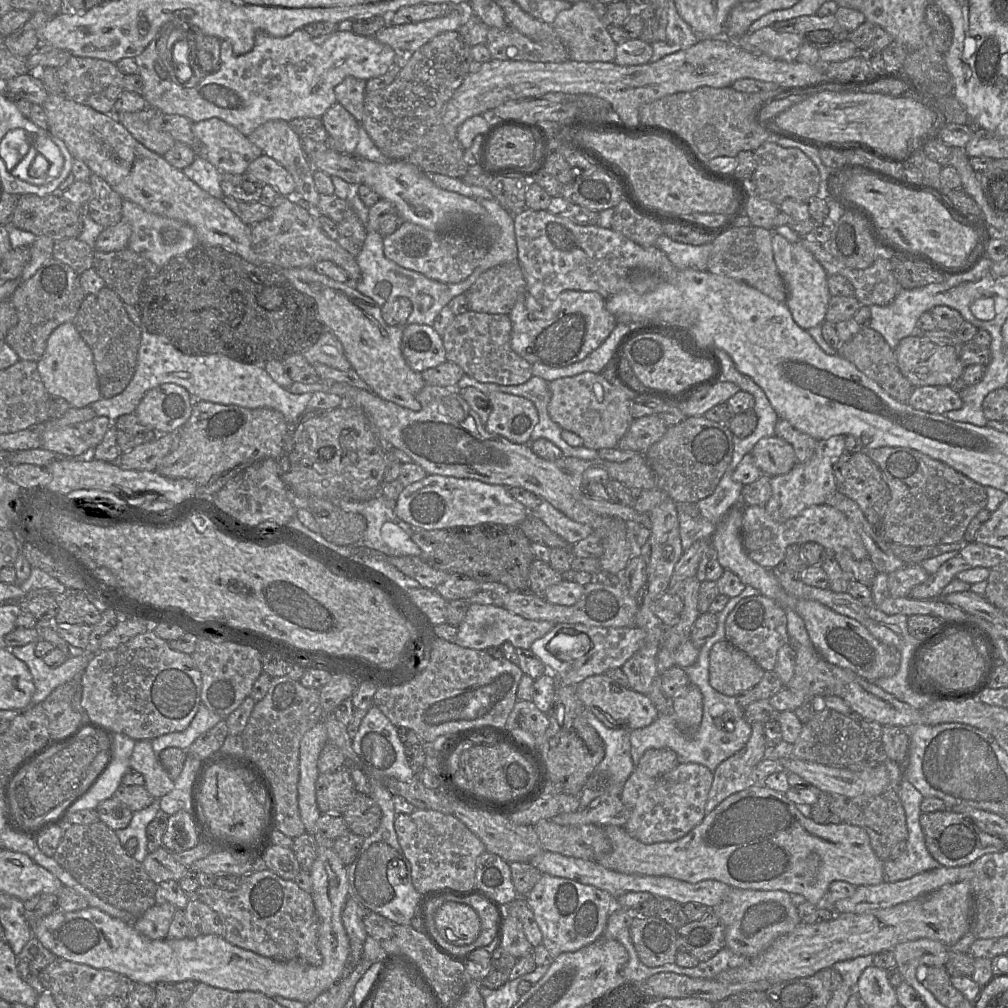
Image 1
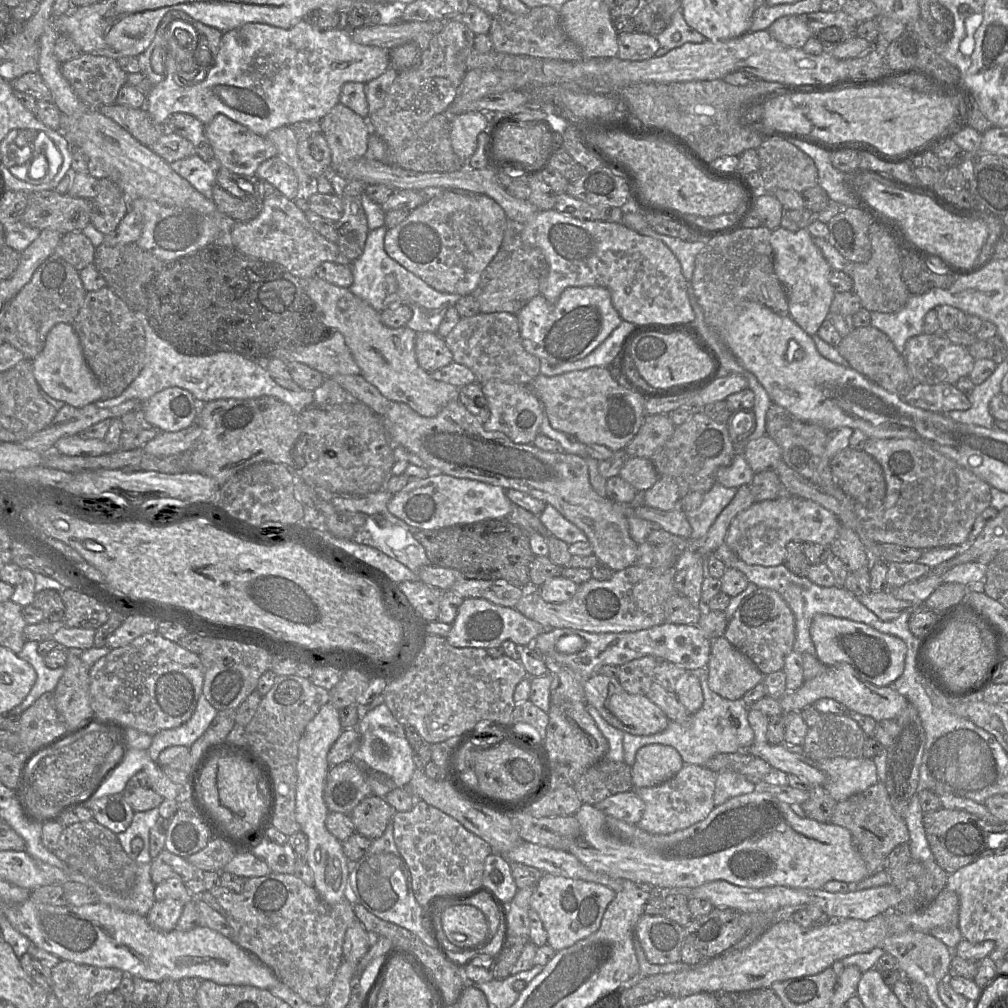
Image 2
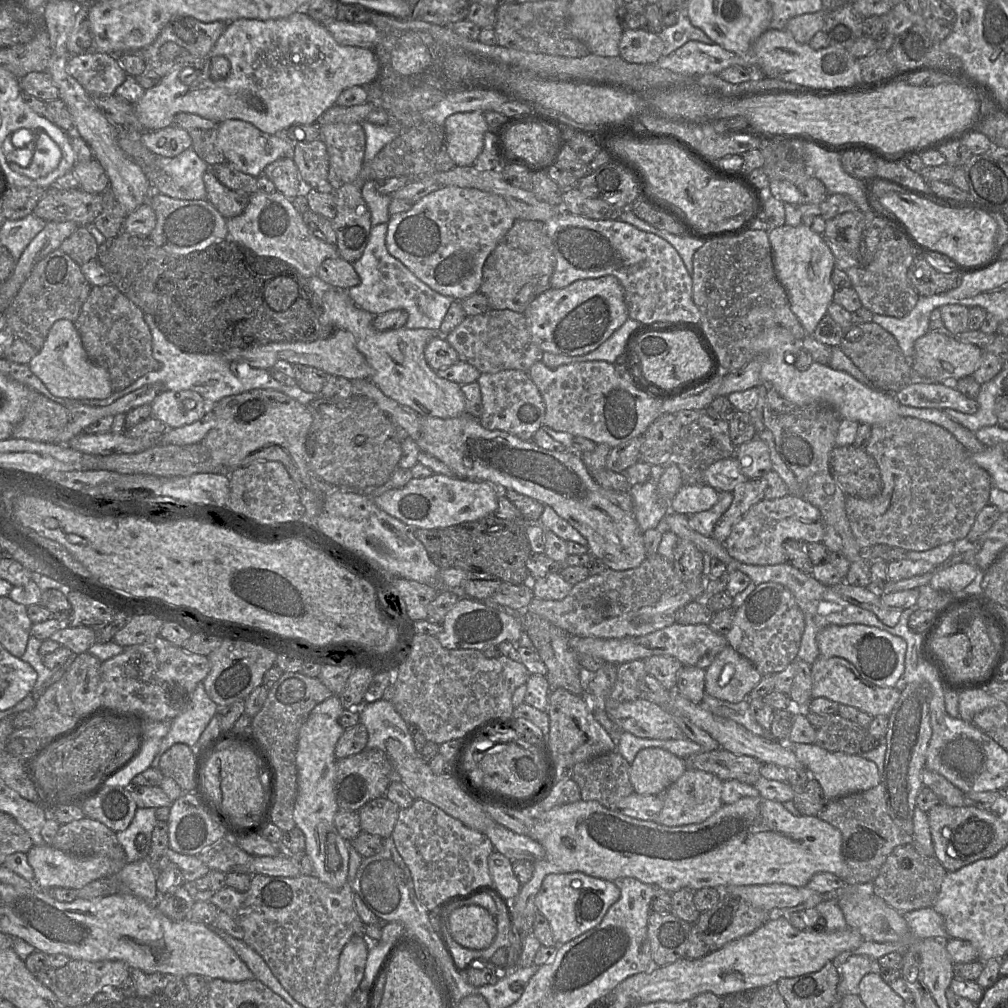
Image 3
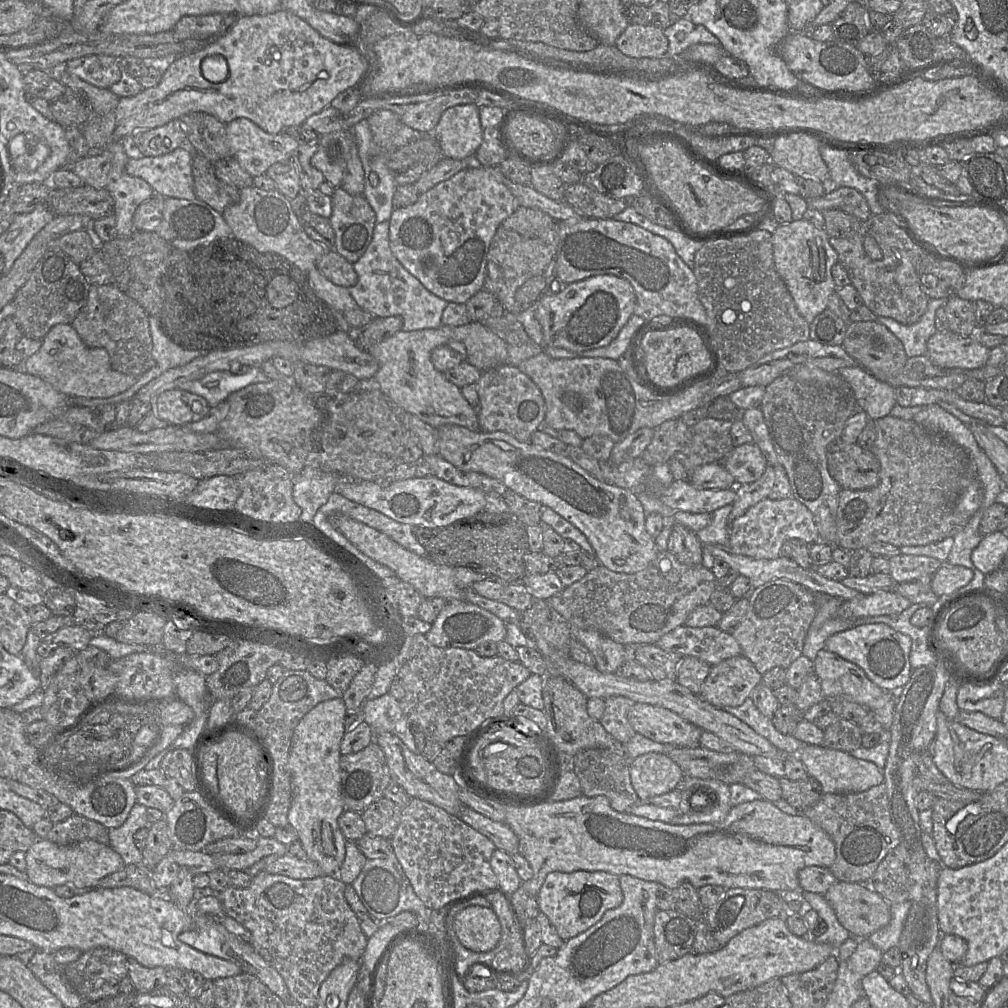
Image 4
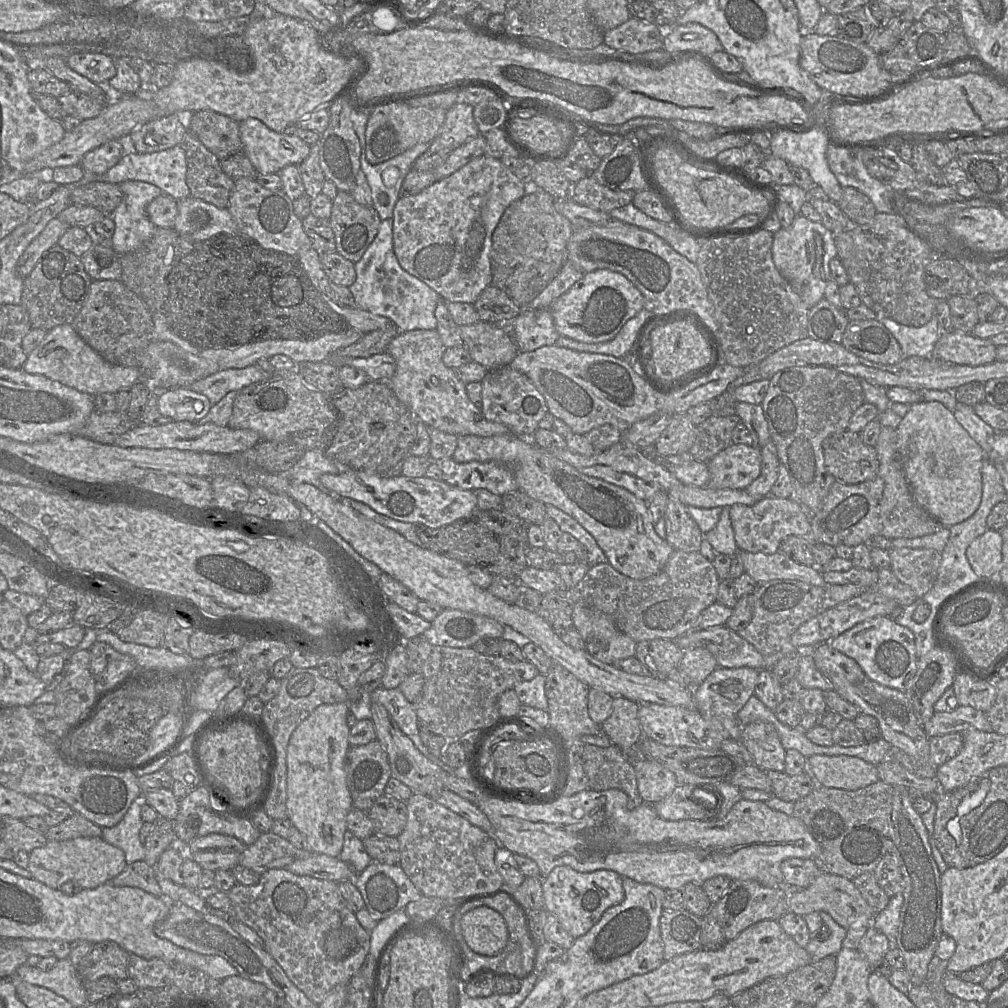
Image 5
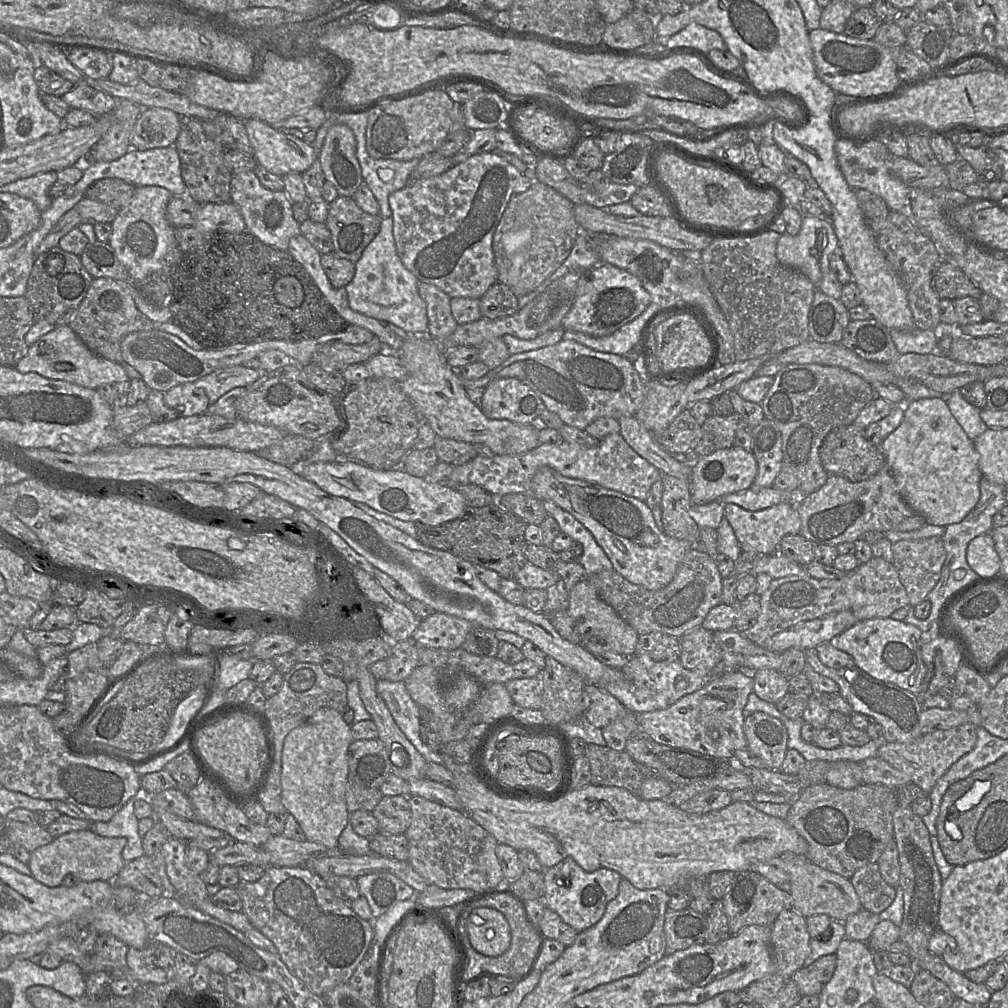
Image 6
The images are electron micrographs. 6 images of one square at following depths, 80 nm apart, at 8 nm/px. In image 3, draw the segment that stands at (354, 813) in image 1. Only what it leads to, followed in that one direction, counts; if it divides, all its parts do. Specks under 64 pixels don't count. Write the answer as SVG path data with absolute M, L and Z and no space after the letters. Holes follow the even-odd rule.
M385 796L373 799L359 810L361 830L387 838L392 835L396 824L399 806Z

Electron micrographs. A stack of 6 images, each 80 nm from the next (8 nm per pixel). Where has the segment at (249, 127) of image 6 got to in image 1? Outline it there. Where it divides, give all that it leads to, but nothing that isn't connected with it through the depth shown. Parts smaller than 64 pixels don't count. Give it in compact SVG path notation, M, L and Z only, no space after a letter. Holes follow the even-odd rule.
M219 118L192 124L201 153L221 173L242 175L249 164L262 155L247 136Z

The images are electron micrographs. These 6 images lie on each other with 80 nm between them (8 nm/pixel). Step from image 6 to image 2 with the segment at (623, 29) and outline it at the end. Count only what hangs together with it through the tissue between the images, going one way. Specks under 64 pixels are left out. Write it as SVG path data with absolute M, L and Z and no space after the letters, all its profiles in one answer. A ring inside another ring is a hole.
M632 32L618 37L618 58L629 61L644 61L655 57L660 44L657 38L649 33Z

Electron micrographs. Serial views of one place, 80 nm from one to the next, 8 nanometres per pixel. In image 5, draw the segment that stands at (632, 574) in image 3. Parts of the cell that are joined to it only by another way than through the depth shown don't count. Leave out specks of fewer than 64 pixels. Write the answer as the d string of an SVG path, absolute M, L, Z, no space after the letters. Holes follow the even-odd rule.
M674 551L661 571L646 579L633 579L623 575L609 563L595 564L589 568L575 587L566 589L566 599L572 606L583 604L605 613L614 621L621 632L637 643L654 639L674 641L678 637L697 629L701 613L716 603L720 582L713 563L700 552Z

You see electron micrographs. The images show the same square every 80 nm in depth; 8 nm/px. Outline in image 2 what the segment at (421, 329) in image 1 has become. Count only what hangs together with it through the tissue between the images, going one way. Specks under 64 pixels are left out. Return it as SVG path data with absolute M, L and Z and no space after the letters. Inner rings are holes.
M417 333L415 354L419 366L428 373L432 373L453 362L452 353L444 338L441 338L437 333Z

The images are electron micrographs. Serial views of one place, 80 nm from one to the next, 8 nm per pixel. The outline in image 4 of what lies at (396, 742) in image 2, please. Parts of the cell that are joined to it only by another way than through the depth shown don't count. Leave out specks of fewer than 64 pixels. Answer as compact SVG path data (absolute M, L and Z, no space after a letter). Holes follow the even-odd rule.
M386 693L375 699L367 699L356 709L358 719L353 724L366 721L375 736L383 732L397 735L414 753L420 754L410 728L410 720L404 714L400 701Z

